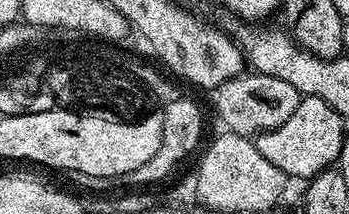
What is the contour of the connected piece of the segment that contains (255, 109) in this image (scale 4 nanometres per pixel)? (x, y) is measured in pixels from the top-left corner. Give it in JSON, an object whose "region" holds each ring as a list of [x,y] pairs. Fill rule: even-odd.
{"region":[[[244,72],[233,80],[225,80],[225,84],[215,87],[215,114],[223,121],[224,131],[242,138],[254,139],[273,128],[281,128],[293,112],[297,112],[297,104],[301,95],[293,84],[285,80],[277,80],[277,76],[265,76],[254,72]]]}

